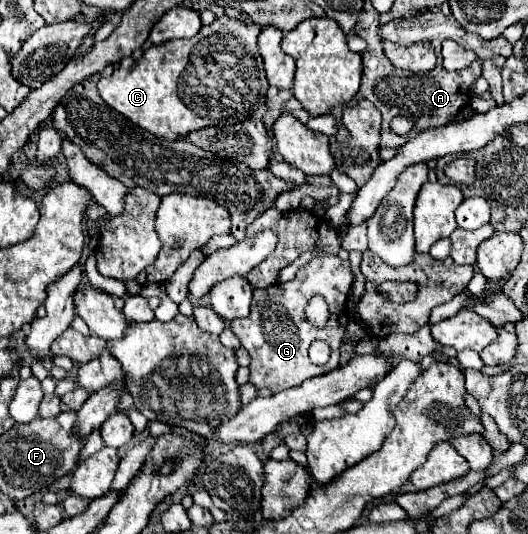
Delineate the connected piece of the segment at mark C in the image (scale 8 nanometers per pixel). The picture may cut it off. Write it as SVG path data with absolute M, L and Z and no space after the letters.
M221 16L213 24L203 26L195 38L169 40L161 42L161 46L153 44L131 68L115 68L109 78L101 78L97 82L99 96L133 124L169 140L185 138L185 134L207 126L231 126L245 122L261 104L265 104L269 88L263 58L257 48L257 36L261 30L263 26L259 24L245 24L241 20Z

